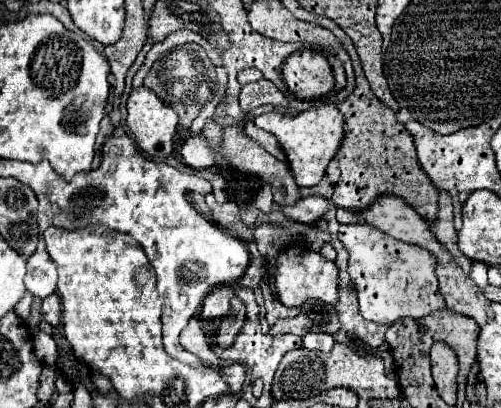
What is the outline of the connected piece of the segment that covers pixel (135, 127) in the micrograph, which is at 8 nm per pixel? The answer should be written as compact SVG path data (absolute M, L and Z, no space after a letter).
M147 87L131 91L127 101L127 125L135 135L137 145L153 157L165 159L173 151L173 135L177 131L177 113L163 105L161 99Z

